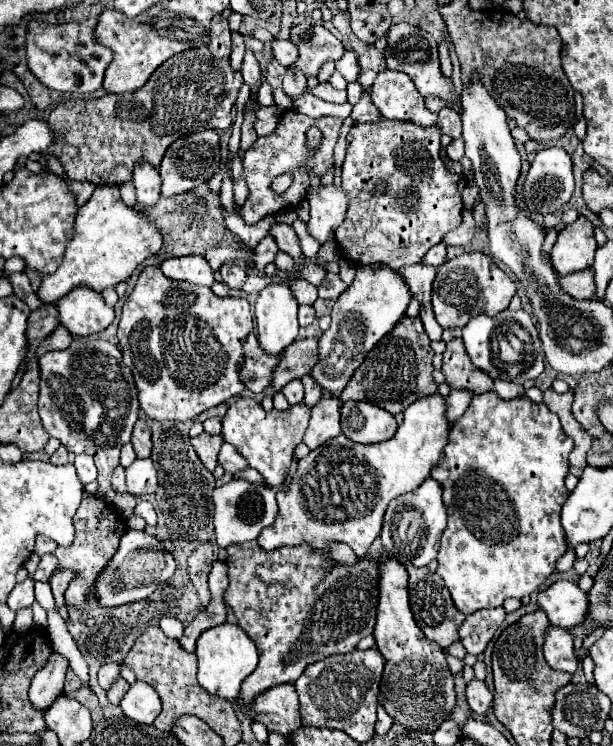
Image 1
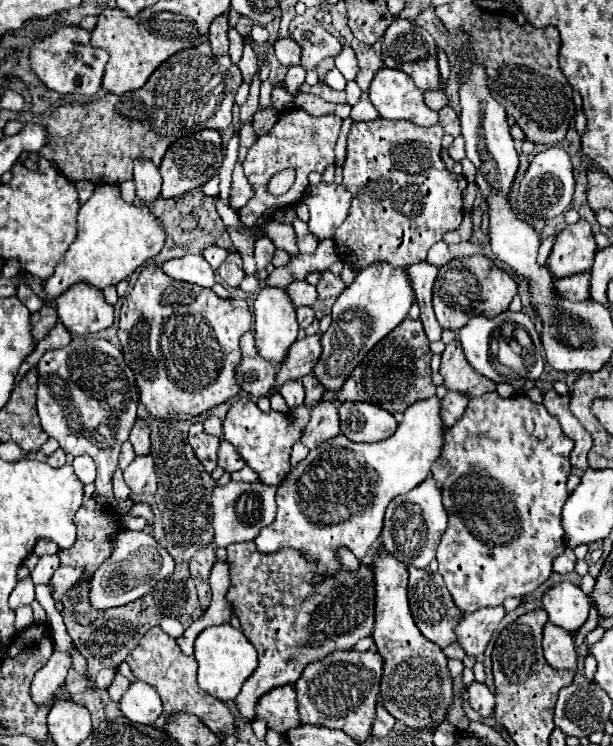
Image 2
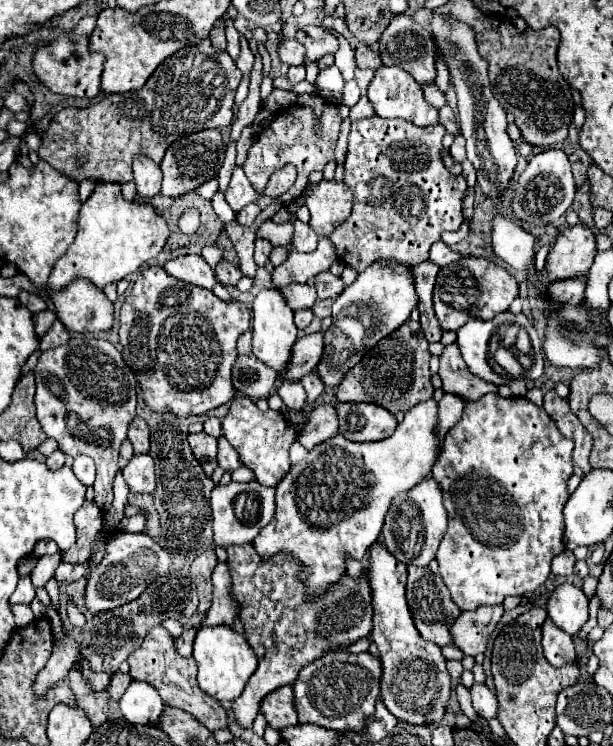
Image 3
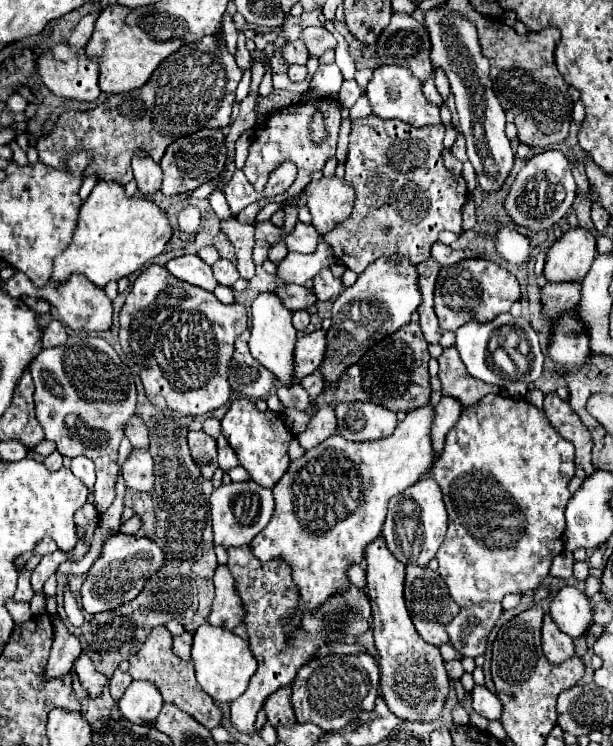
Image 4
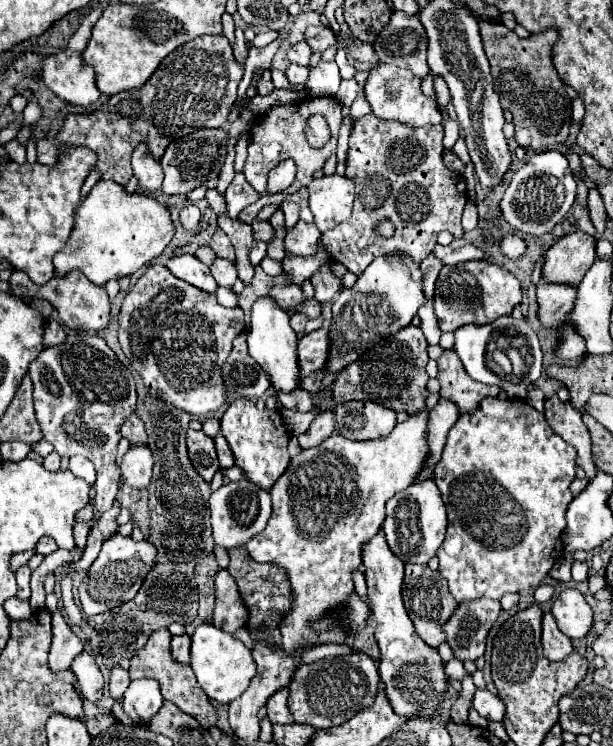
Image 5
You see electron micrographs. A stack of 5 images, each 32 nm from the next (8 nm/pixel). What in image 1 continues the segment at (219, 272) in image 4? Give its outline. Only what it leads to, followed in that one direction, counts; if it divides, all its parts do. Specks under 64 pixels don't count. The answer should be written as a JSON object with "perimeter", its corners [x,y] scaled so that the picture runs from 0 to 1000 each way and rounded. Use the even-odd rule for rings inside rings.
{"perimeter":[[[365,354],[359,359],[359,370],[362,370],[362,378],[378,386],[378,389],[395,389],[398,383],[398,375],[401,375],[401,362],[392,359],[388,354]]]}

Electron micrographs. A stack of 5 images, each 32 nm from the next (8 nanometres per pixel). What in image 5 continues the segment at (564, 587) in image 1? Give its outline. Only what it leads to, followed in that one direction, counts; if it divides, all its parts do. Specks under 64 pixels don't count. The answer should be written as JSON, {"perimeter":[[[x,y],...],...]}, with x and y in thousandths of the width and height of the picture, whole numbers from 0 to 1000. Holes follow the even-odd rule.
{"perimeter":[[[936,788],[914,794],[914,799],[900,807],[900,823],[910,842],[933,858],[953,855],[966,842],[966,815],[949,794]]]}

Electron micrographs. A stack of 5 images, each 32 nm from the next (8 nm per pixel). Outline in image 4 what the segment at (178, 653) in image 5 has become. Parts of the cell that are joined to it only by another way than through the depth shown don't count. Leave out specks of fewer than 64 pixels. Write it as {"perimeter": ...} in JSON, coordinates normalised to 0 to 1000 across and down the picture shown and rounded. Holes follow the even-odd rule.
{"perimeter":[[[300,847],[284,855],[284,874],[297,885],[310,885],[310,869],[313,869],[313,847]]]}

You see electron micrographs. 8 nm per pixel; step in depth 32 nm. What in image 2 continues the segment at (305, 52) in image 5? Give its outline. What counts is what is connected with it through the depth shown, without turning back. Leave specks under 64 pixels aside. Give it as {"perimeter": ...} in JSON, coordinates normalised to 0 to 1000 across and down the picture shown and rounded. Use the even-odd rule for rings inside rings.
{"perimeter":[[[460,51],[447,56],[447,72],[457,86],[480,88],[489,83],[489,62],[476,51]]]}

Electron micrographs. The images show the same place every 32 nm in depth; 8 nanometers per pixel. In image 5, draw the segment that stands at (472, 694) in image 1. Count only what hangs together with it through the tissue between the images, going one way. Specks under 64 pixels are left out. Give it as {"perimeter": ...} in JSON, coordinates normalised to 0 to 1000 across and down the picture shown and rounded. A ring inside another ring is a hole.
{"perimeter":[[[777,925],[773,938],[770,938],[770,949],[793,965],[806,965],[816,968],[822,960],[822,944],[812,933],[799,930],[796,925]]]}

